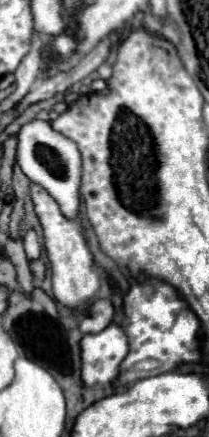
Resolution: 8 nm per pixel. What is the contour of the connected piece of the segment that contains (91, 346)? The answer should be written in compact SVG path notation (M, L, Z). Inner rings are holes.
M110 324L98 334L84 334L80 342L82 384L104 386L114 382L118 366L128 354L128 338L118 324Z

